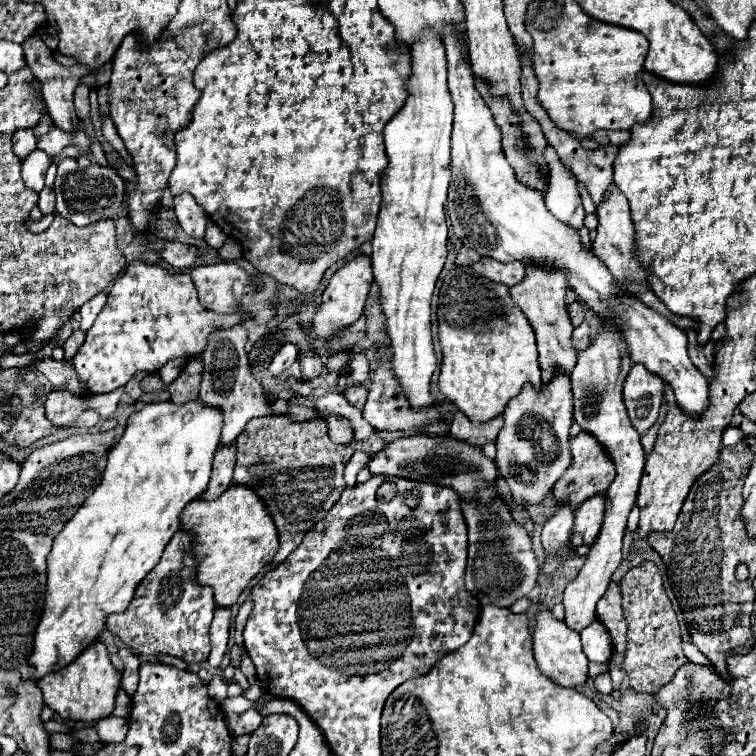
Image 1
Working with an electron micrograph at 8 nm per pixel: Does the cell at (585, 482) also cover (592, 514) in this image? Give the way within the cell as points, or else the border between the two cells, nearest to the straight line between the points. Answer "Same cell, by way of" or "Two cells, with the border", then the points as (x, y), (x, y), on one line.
Two cells, with the border (576, 509), (578, 509), (578, 506), (580, 506), (582, 502), (585, 502), (592, 496), (595, 496), (596, 494), (605, 493)

